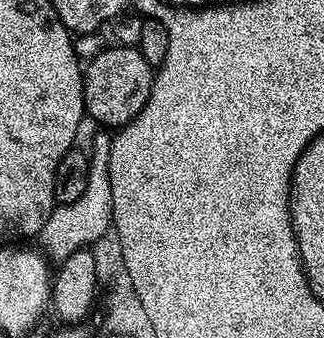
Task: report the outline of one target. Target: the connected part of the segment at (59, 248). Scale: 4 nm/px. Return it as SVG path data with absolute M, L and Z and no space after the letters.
M107 133L104 134L98 135L93 140L92 146L90 145L92 163L90 164L90 180L86 180L86 192L82 192L78 200L53 206L46 224L40 229L38 242L41 244L39 245L53 263L59 264L62 260L66 260L70 252L91 247L106 231L113 229L112 189L108 167L108 153L112 139Z

